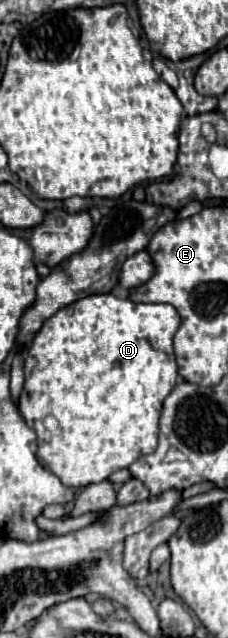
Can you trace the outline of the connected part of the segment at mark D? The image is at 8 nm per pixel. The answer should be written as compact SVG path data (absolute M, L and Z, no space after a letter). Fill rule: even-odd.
M93 294L93 296L85 296L65 308L61 308L57 314L53 314L49 320L43 322L39 334L33 340L33 352L31 346L27 348L27 356L25 356L25 386L19 398L19 410L25 418L25 422L35 430L37 434L37 460L41 462L41 466L45 466L47 470L51 470L65 486L73 486L73 488L83 488L87 484L93 482L103 482L109 478L109 474L127 468L129 464L133 464L139 456L151 454L157 448L157 436L159 436L159 414L161 414L161 406L163 400L169 396L169 392L173 390L175 382L177 382L177 364L175 364L175 352L173 352L173 336L179 330L181 320L179 314L173 306L169 304L137 304L131 300L121 300L113 294ZM47 416L53 416L57 420L55 430L47 430L43 420Z

